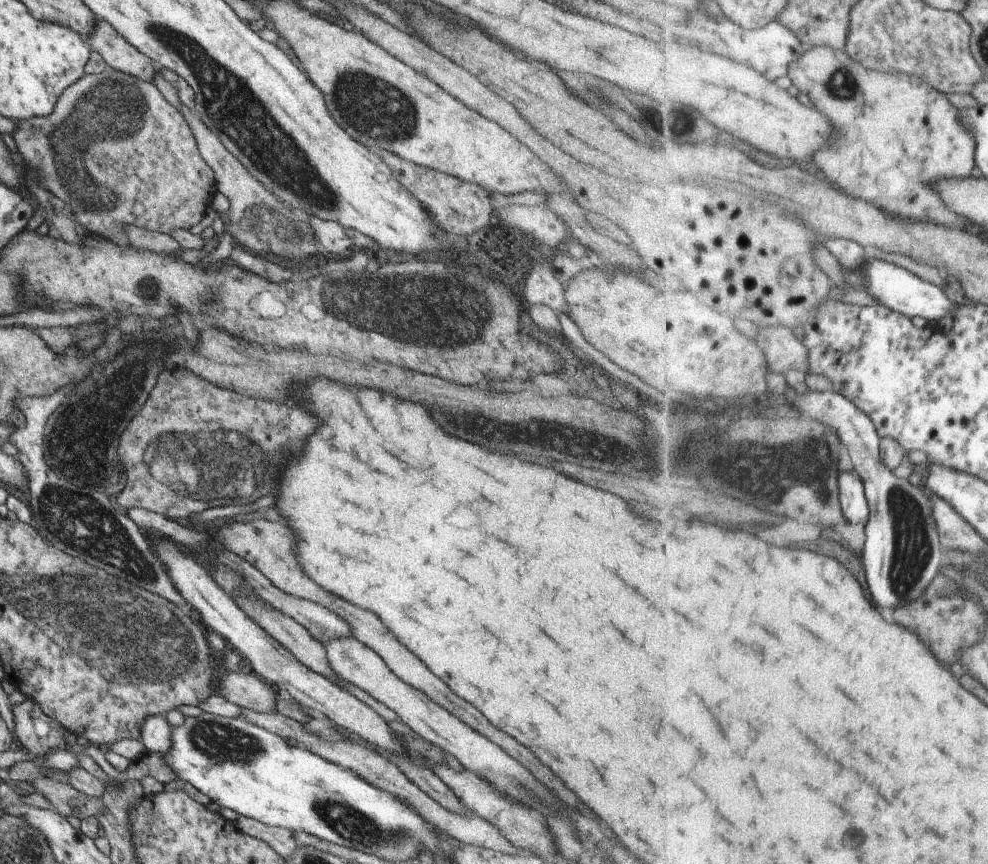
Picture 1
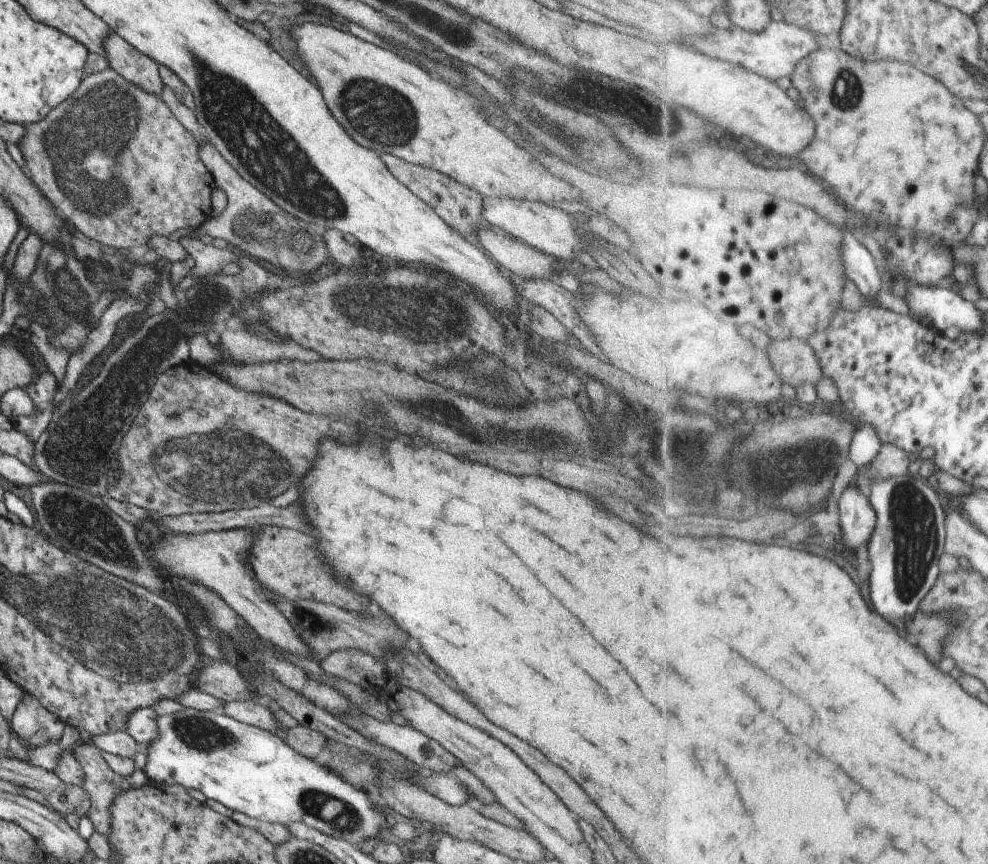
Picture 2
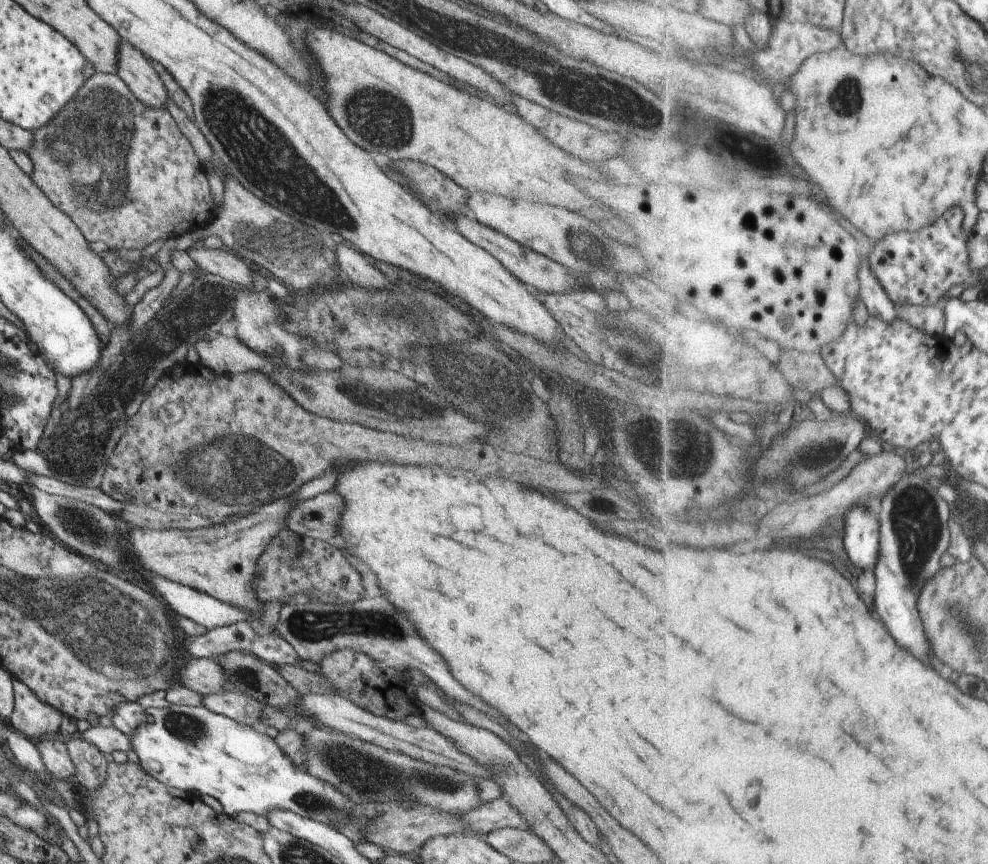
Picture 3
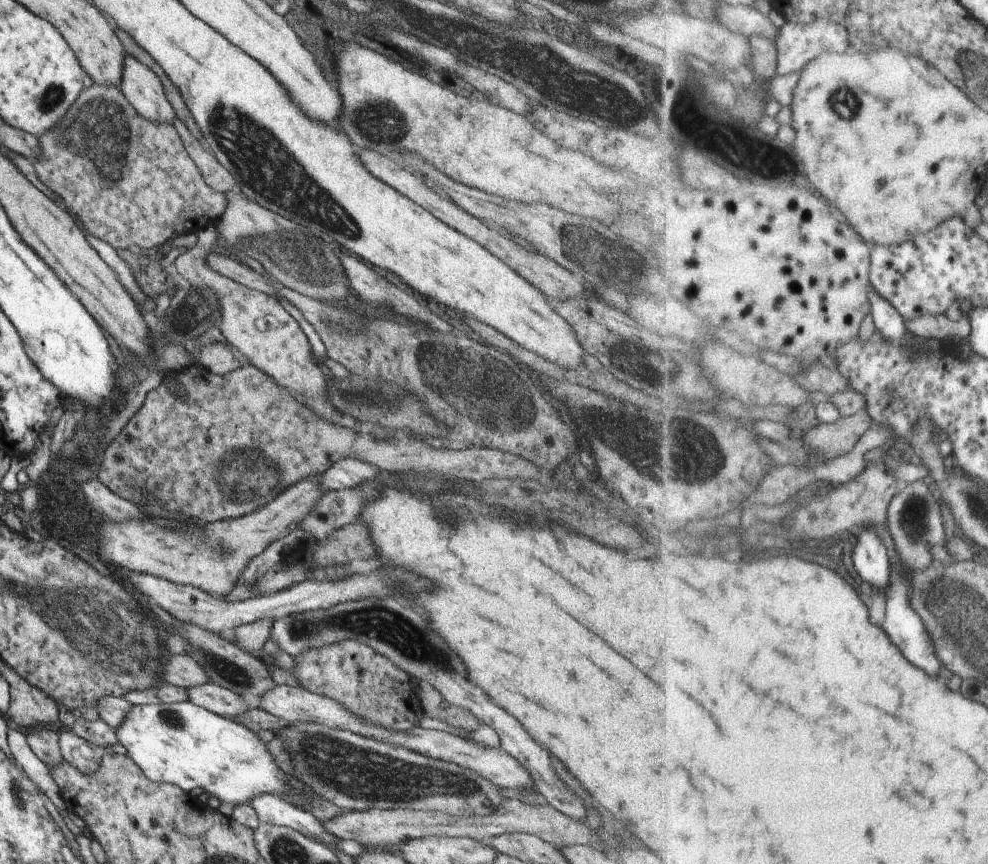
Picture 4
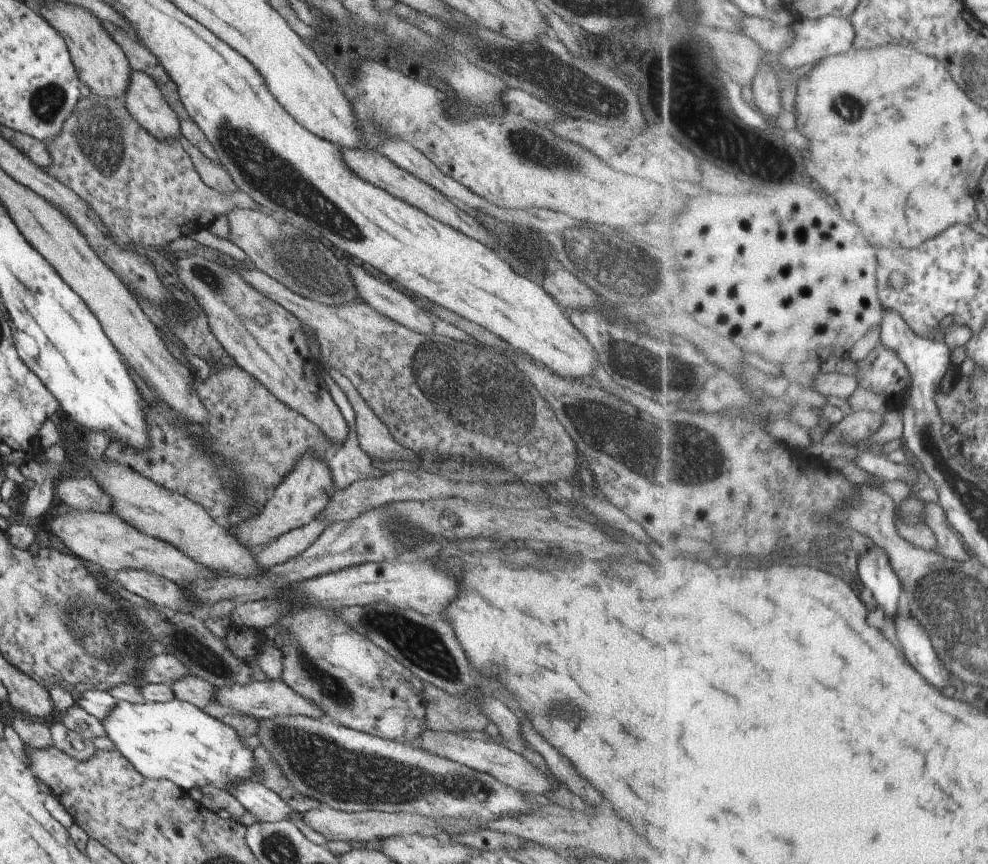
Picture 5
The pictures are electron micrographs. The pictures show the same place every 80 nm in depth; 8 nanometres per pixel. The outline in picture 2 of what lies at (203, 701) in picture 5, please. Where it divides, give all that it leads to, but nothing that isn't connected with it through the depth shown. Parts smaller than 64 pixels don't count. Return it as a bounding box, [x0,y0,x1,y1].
[221,700,279,732]

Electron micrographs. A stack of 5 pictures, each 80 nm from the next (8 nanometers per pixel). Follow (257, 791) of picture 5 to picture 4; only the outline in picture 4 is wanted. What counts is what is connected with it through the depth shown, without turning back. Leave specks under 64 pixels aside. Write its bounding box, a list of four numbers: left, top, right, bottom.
[249,795,339,848]

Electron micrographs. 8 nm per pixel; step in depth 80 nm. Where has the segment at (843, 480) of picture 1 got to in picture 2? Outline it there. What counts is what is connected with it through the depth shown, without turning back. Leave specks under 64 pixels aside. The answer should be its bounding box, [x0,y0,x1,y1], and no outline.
[838,484,877,552]

